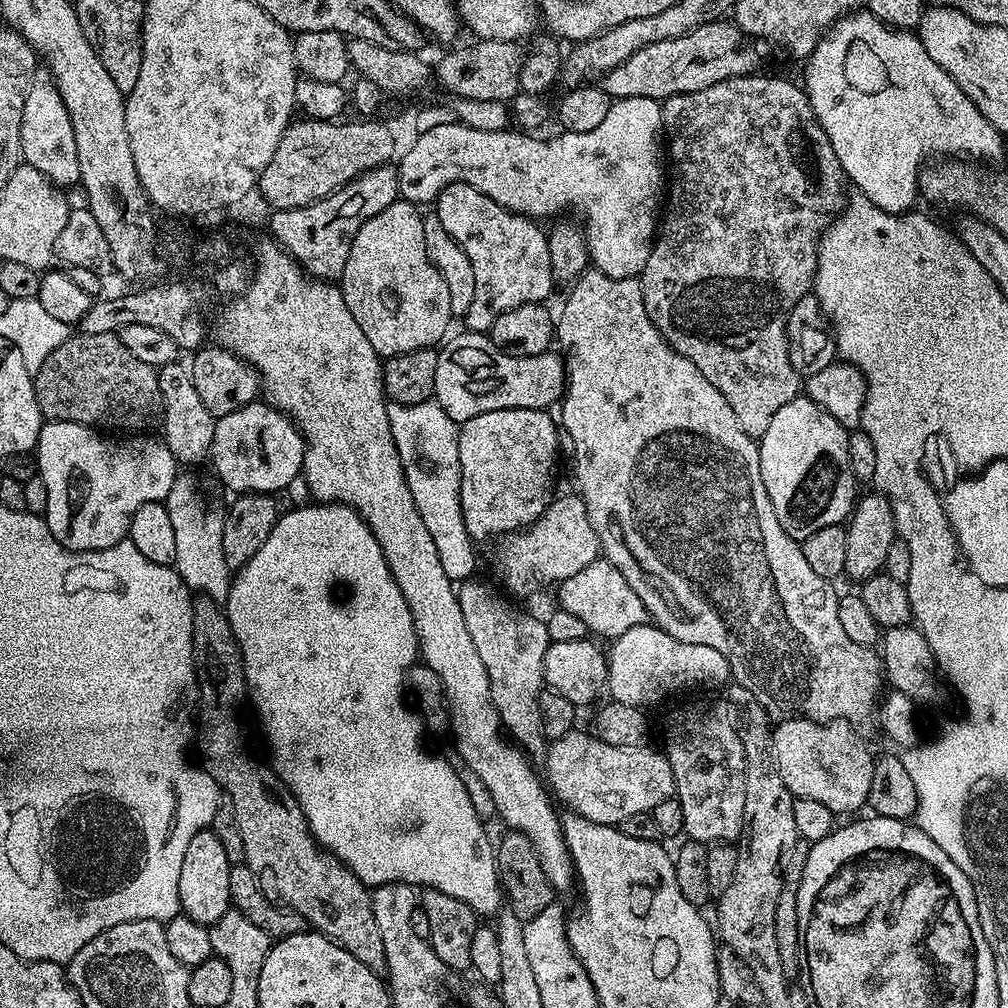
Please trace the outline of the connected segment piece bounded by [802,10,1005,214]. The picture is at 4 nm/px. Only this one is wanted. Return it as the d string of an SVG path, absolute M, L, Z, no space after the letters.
M857 10L836 21L824 33L824 39L820 40L814 51L806 57L805 64L808 65L804 68L802 87L808 93L808 101L822 126L822 130L826 130L826 138L830 138L830 146L834 146L834 154L838 154L838 162L842 166L845 177L850 181L851 187L852 184L856 187L855 191L859 195L866 197L870 202L874 202L883 212L903 214L915 205L912 203L915 202L916 196L918 197L918 181L922 171L920 163L927 156L963 158L968 162L980 162L996 160L1004 152L1003 140L1005 139L1002 137L1002 133L983 116L978 110L978 106L974 106L974 102L970 102L970 98L966 98L966 94L958 86L958 82L954 82L954 78L950 78L950 74L946 74L946 70L942 70L942 66L938 66L938 62L934 62L934 58L930 58L930 54L926 54L926 46L922 46L919 35L912 30L890 28L870 11Z

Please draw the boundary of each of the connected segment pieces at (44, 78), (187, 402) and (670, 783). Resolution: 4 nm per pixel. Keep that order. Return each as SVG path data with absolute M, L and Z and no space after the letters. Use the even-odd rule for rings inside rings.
M44 66L37 67L34 82L30 82L30 91L26 94L26 106L22 109L22 160L23 163L34 166L34 170L42 170L42 174L46 174L46 178L50 178L61 189L68 190L71 184L80 184L74 122L70 122L66 102L52 81L52 73Z
M184 362L159 365L158 390L162 390L164 403L162 439L170 454L174 454L174 458L181 465L196 464L203 456L205 459L212 451L217 417L212 416L210 410L206 410L206 405L202 403L202 397L194 387L189 365Z
M573 730L551 741L542 761L547 785L557 801L564 800L569 813L590 822L618 826L630 814L651 812L658 802L673 799L676 782L663 751L655 752L651 746L610 746L591 731L580 731Z

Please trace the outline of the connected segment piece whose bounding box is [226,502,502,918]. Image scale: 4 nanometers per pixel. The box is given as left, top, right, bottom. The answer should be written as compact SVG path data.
M308 502L288 511L292 512L285 516L283 513L277 519L274 530L270 530L270 538L262 542L258 554L254 554L254 558L250 558L250 562L246 562L246 566L231 577L226 601L228 621L242 650L250 704L259 727L260 724L264 727L264 736L268 739L267 755L270 757L272 771L300 803L312 837L319 842L321 848L333 852L362 883L375 886L402 882L421 889L442 890L442 894L450 894L466 902L475 910L477 917L495 917L502 907L502 889L500 875L496 872L494 844L493 841L488 841L488 832L484 829L487 828L485 821L478 818L470 802L470 794L466 794L466 786L462 786L462 778L458 778L456 764L428 752L424 745L424 721L406 699L408 669L418 660L414 618L410 614L410 606L406 606L406 598L402 598L402 590L398 590L398 582L394 582L394 574L390 574L390 566L386 562L382 546L378 546L378 538L374 538L368 523L345 504Z

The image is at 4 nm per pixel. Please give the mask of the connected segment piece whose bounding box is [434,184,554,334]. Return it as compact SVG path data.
M448 184L436 195L434 214L442 228L462 250L466 250L466 258L470 258L470 267L474 270L474 302L470 302L470 310L462 318L467 331L491 333L494 322L506 310L514 310L523 304L544 304L547 296L554 289L552 271L550 270L550 250L545 229L539 228L535 219L519 216L506 207L498 206L494 198L482 194L469 184Z

